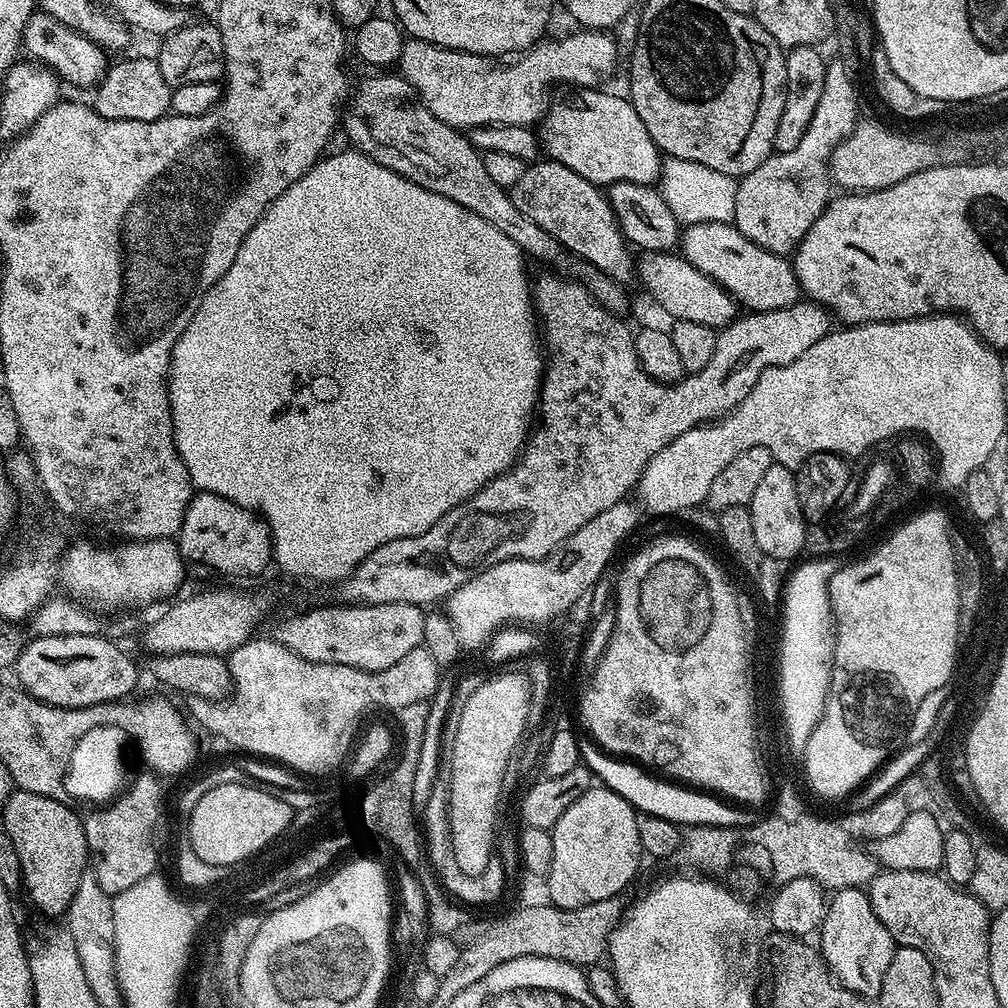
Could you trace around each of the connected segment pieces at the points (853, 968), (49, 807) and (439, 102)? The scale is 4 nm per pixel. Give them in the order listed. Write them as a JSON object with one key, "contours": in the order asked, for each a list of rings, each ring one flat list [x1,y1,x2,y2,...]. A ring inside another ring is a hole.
{"contours":[[[844,888,833,891,826,904,824,923,818,929,819,951,832,975,852,992,865,998,879,997,886,966,898,945,890,930,878,922,864,888]],[[19,790,13,791,2,806,2,826,18,854,23,887,28,887,28,896,38,911,58,918,65,915,90,860,84,820,67,807,63,800]],[[575,30,569,36,564,36,561,40,548,40,549,38,541,39,539,42,532,45,523,54,517,55,515,58,497,58,494,56,479,56,478,54,470,54,469,52,459,52,458,50,450,50,443,48,437,44,431,44,425,40,407,41,408,45,403,45,400,48,400,58,398,61,399,75,404,77,404,81,412,88,413,93,418,97,419,103,423,104,425,108,430,110,430,114,434,114,434,118,438,118,442,122,446,122,450,127,457,130,471,130,473,128,481,128,482,126,490,126,497,124,502,126,532,126,537,122,543,121,544,113,548,111,550,103,550,95,548,91,551,90,555,84,564,84,560,86,575,86,577,88,594,88,603,85,603,80,611,74,616,68,616,44,617,41,611,40,609,33,604,30]]]}

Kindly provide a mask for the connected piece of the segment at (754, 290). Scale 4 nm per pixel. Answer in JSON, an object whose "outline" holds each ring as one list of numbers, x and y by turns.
{"outline":[[698,222,681,231,679,251,702,274,714,278,736,300,741,309,753,312,782,310,801,299,800,283,791,259,774,254,743,236,735,223]]}

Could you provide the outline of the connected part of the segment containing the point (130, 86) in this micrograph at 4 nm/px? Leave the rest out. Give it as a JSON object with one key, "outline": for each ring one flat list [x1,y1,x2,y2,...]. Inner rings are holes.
{"outline":[[125,55,123,58,125,60,120,60,117,62,109,63,108,72,104,75,104,79,100,81,99,84,95,85,94,93,96,92,96,101,94,101,94,107,96,113,102,118,110,118,111,120,129,120,130,122,154,122,155,120,160,120,162,117,169,115,170,106,171,106,171,96,172,96,172,87,166,82,166,78,162,78,162,70,158,70,158,62,151,55,149,56,128,56]]}

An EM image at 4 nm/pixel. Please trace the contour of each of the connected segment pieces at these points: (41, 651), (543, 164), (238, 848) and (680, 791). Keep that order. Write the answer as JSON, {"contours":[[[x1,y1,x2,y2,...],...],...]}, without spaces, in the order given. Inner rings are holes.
{"contours":[[[38,636,29,639,16,659,19,687,44,704,84,708,123,701,136,688,136,664,116,644,99,636]],[[540,158,525,167,510,195,514,206,530,222,553,236,565,253,585,264,593,264,621,286,628,286,634,280,634,252,622,234,608,197,597,185,582,178,582,174,574,174,570,166,562,166,557,160]],[[222,785,211,789,191,805,186,837,204,862,235,860,244,852,259,847,273,832,280,831,288,819,288,808,270,797,263,787]],[[579,739,579,752,583,765,592,772,601,782,601,785,618,794,641,815,665,818,665,820,674,822,681,828,698,825,714,825,718,828,744,828,746,825,758,823,760,819,759,813,756,814,757,809,755,807,734,805,713,793,652,775,633,761,617,758,602,751,600,746,591,739]]]}

